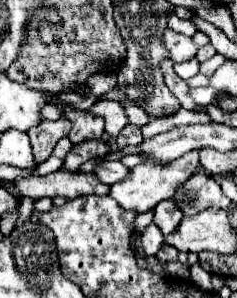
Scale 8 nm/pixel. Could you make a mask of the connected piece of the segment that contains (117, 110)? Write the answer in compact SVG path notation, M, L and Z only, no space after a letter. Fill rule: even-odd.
M96 101L90 109L90 113L104 117L106 121L106 133L116 139L118 133L128 125L128 115L124 111L124 107L116 101Z

